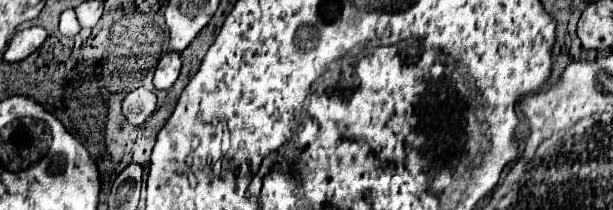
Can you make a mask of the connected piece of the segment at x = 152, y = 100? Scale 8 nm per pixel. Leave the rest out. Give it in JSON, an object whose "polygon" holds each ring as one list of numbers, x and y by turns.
{"polygon":[[144,87,130,91,122,99,122,113,132,125,142,125,156,109,156,95]]}

